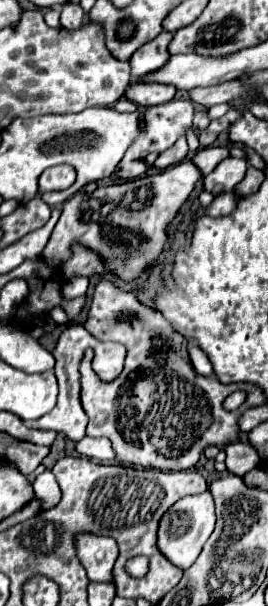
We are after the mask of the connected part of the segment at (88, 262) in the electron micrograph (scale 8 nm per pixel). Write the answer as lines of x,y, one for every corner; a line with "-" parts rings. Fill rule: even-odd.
81,245
73,247
73,255
69,261
61,265
61,275
93,275
107,271
101,257

